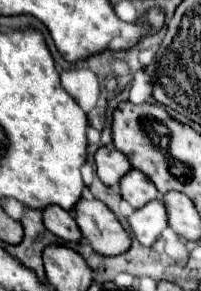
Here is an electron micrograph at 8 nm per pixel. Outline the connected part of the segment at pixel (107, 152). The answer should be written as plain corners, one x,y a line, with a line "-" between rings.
101,146
95,152
95,164
97,164
99,180
107,186
117,184
121,180
121,176
127,170
131,170
129,160
119,150
115,150
113,146

